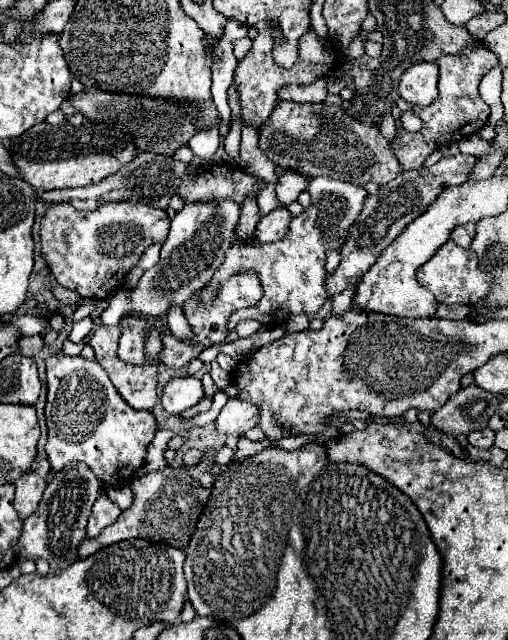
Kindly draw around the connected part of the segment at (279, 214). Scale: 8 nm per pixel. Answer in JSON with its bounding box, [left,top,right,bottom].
[255,208,291,244]

